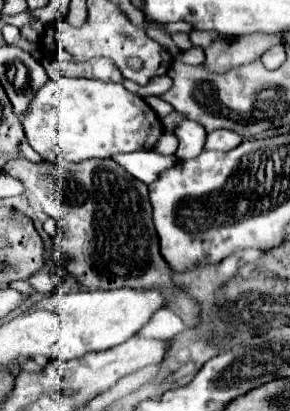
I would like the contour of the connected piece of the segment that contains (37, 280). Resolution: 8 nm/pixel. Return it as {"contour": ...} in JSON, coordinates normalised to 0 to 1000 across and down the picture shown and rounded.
{"contour":[[[110,667],[103,676],[97,676],[97,686],[103,686],[103,696],[117,701],[117,710],[138,710],[138,715],[166,715],[166,710],[179,710],[193,696],[200,696],[200,686],[207,686],[207,676],[214,676],[214,667]]]}

